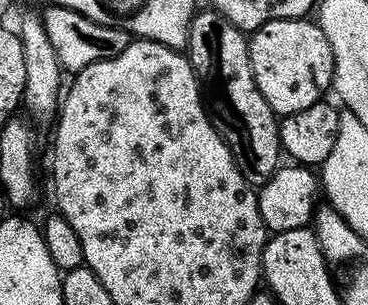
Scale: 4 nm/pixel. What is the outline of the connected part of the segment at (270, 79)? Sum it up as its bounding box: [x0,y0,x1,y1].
[248,17,332,116]

